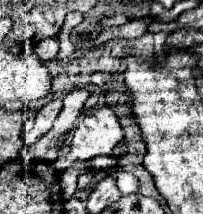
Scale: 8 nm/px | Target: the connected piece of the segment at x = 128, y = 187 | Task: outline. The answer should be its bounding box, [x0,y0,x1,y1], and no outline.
[117,171,139,195]

